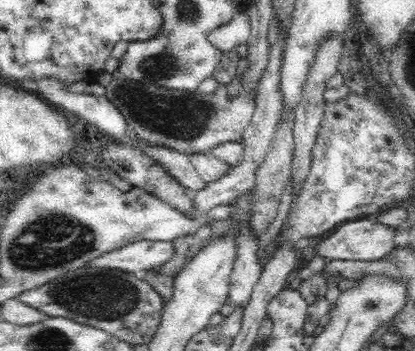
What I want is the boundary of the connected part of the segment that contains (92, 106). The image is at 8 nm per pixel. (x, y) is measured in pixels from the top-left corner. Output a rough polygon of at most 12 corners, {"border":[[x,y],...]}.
{"border":[[56,76],[36,93],[98,129],[125,140],[125,117],[106,96],[72,91]]}

